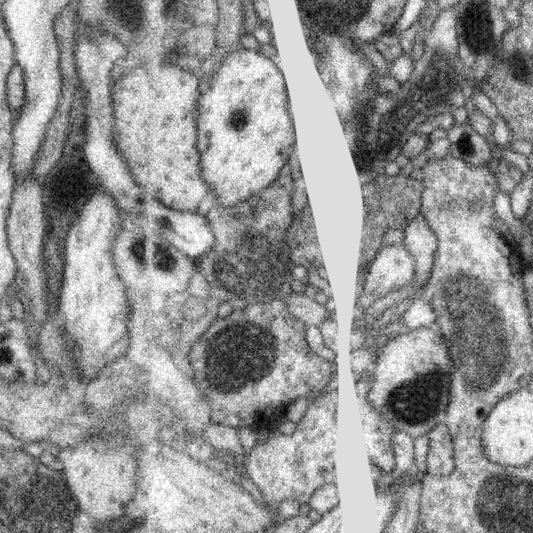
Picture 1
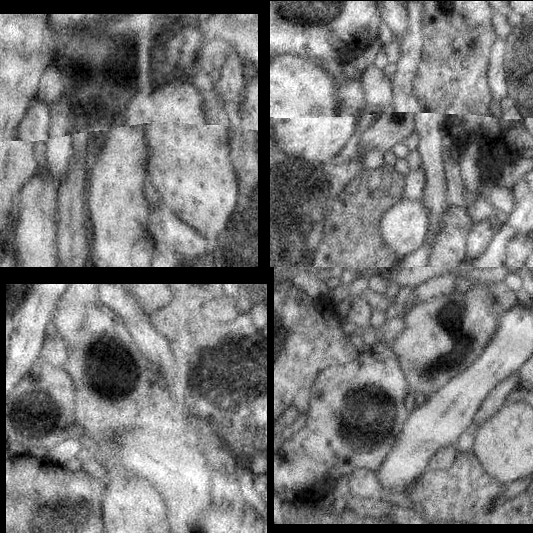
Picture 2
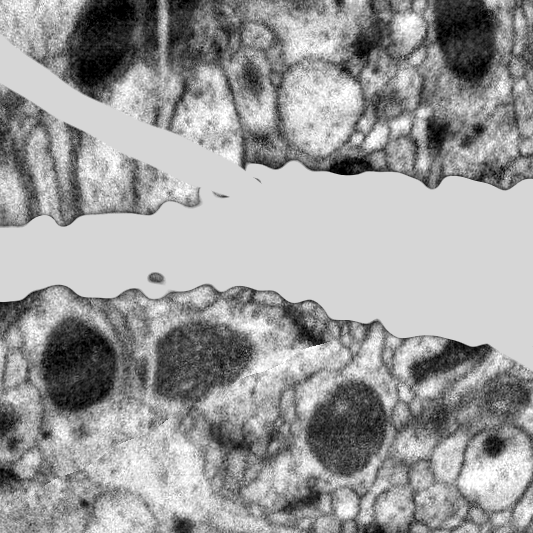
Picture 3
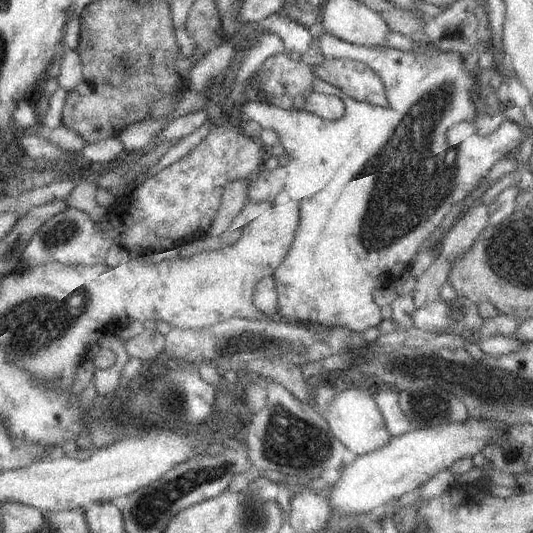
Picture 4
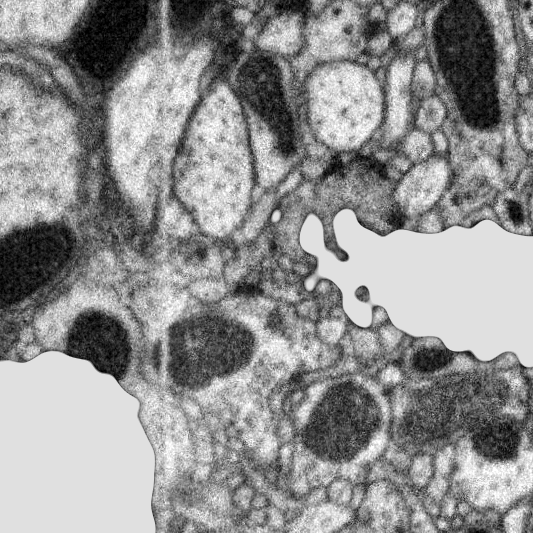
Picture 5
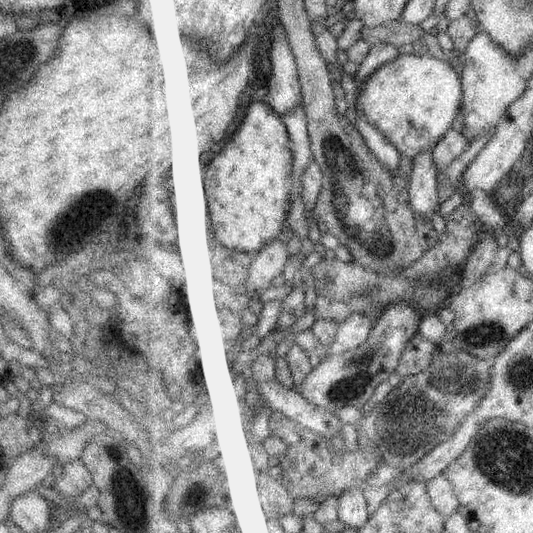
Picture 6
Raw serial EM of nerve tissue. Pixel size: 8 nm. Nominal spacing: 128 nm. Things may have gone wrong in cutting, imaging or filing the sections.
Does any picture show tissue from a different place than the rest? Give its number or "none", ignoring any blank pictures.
4

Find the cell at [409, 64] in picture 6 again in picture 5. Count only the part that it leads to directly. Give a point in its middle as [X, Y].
[347, 103]

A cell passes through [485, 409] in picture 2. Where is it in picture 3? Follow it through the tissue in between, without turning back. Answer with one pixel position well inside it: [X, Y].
[448, 461]

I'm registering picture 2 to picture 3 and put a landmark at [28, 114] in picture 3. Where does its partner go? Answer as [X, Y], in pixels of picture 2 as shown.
[27, 110]

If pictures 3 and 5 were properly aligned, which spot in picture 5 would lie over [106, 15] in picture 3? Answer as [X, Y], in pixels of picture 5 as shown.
[107, 25]

